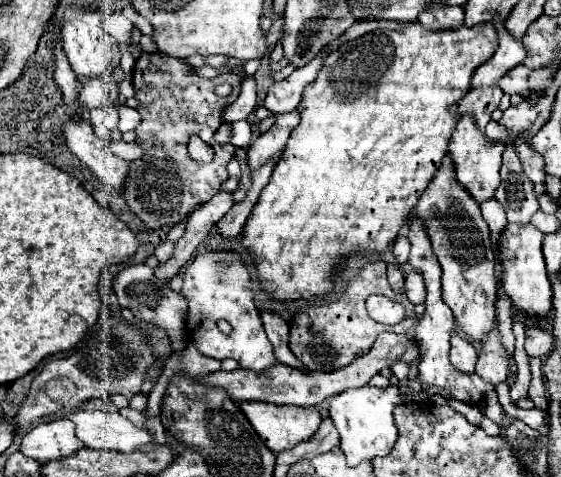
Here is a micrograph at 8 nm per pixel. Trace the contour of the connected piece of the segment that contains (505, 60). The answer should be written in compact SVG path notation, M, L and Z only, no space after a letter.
M503 20L495 22L495 28L497 28L497 32L499 32L499 48L497 48L497 52L495 52L485 64L481 64L481 66L475 70L475 74L473 74L473 84L471 84L471 92L467 94L467 98L463 98L463 102L457 102L457 104L455 104L455 112L457 112L457 114L473 112L475 118L477 118L477 126L479 126L481 130L485 130L487 122L491 120L491 112L499 106L499 100L501 100L501 96L503 96L503 92L501 92L501 88L497 86L497 82L499 82L511 68L515 68L517 64L521 64L521 62L527 58L527 48L525 48L523 40L521 40L521 38L515 38L515 36L507 30L507 26L505 26Z

